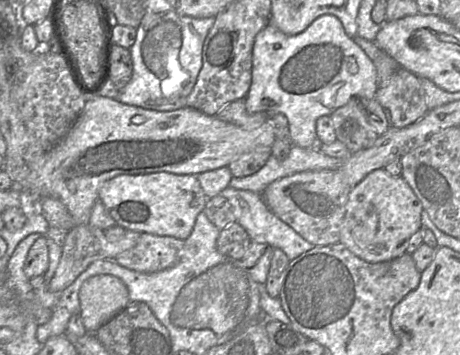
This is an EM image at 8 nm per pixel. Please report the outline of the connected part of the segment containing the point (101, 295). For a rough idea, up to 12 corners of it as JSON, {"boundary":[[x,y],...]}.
{"boundary":[[101,274],[79,291],[88,333],[130,302],[125,283]]}

